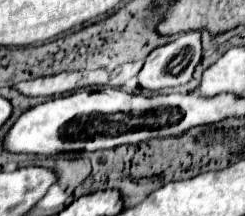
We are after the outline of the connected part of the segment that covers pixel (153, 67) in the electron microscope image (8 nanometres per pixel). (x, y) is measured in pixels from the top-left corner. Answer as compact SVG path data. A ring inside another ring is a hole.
M188 31L182 37L156 47L138 73L138 83L144 89L158 91L186 85L192 79L194 67L202 59L200 31Z

